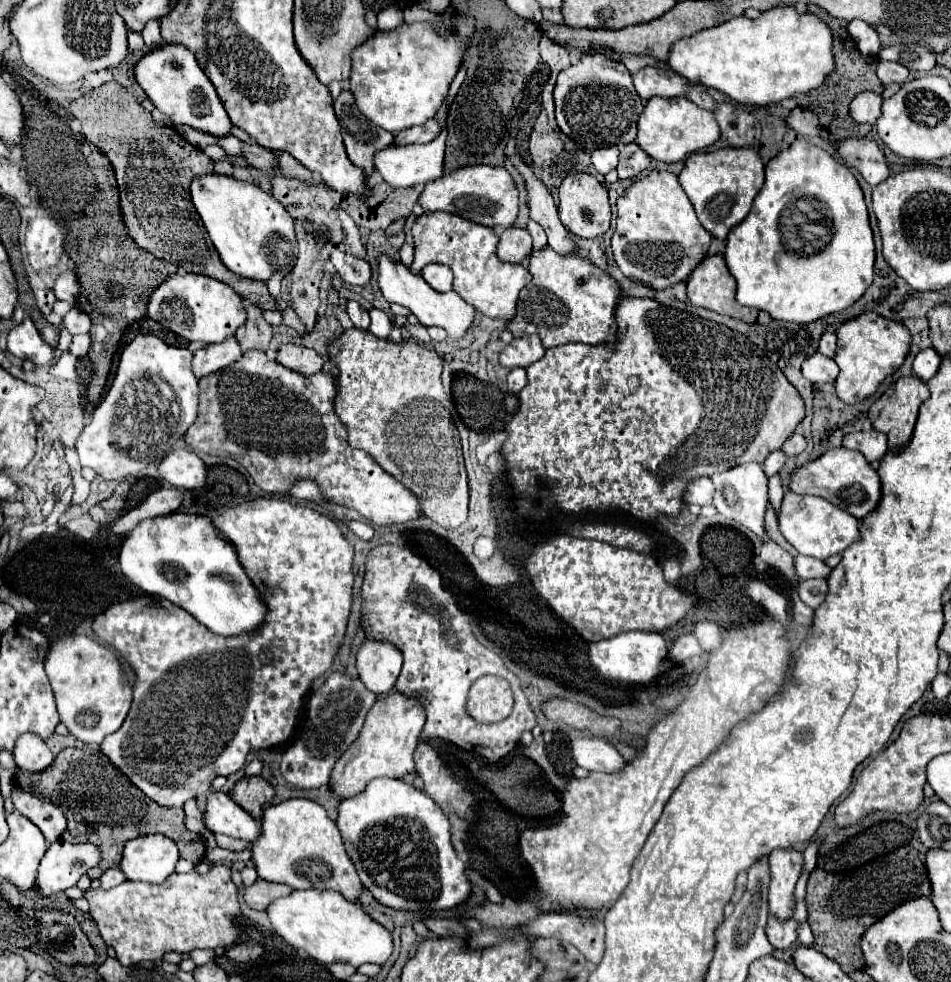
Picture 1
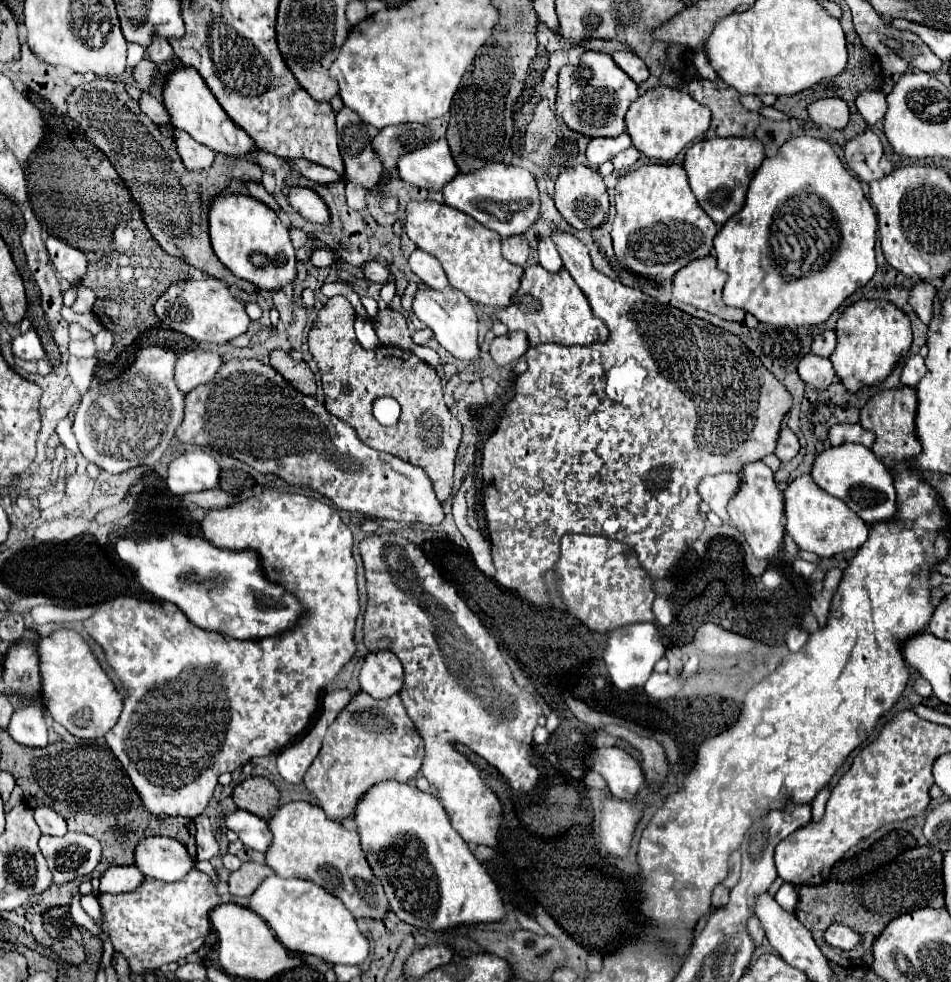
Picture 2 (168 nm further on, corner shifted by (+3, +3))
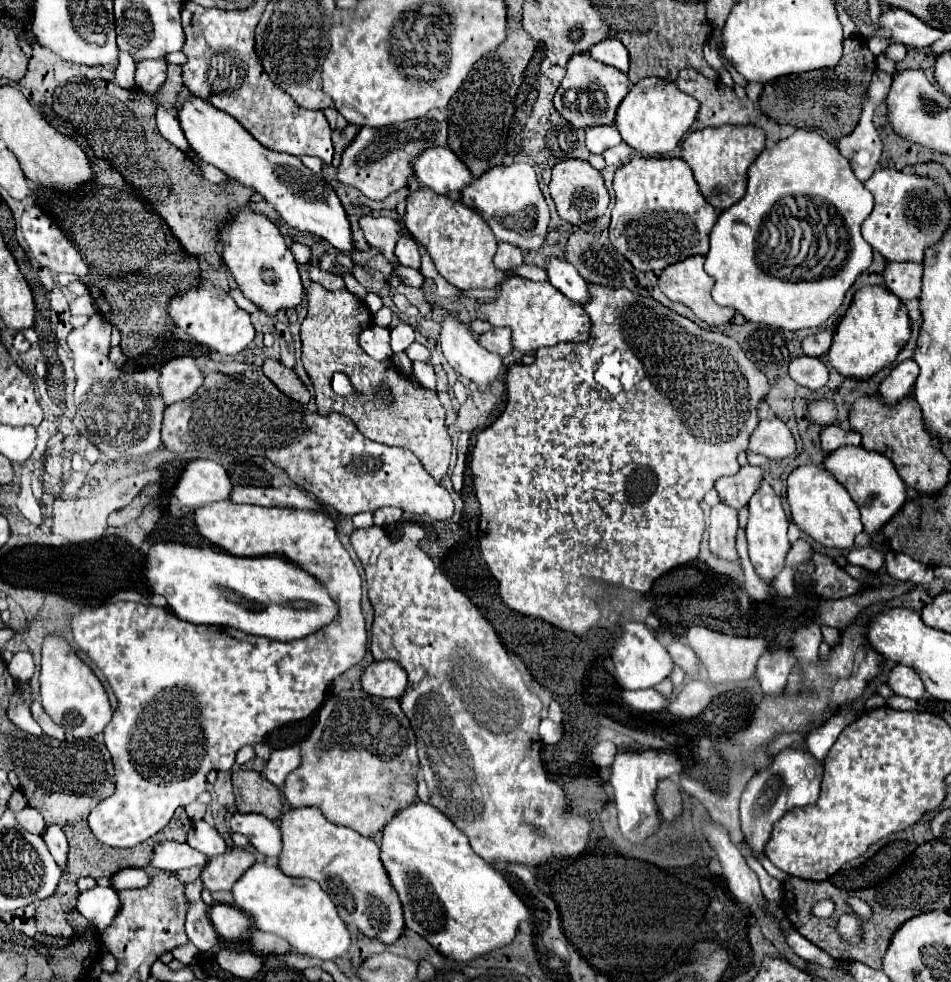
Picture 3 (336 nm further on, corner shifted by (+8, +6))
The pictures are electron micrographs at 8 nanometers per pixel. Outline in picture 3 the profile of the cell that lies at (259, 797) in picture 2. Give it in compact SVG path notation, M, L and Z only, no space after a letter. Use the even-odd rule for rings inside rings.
M238 770L232 774L232 784L238 812L258 812L270 820L278 820L282 816L280 790L258 772Z

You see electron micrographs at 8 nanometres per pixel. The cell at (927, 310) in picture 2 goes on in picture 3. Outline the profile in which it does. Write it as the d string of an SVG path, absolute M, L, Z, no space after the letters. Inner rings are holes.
M888 262L884 268L884 282L900 300L912 300L920 296L922 264L912 262Z

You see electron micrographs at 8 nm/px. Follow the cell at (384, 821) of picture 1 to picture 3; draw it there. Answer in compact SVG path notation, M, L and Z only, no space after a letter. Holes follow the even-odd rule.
M416 802L398 812L382 830L380 852L390 882L402 900L408 930L424 936L434 948L440 950L440 954L444 954L444 958L456 962L480 958L496 948L510 944L520 924L532 920L532 912L518 898L506 878L480 856L476 856L468 844L468 838L442 812L432 808L432 804Z

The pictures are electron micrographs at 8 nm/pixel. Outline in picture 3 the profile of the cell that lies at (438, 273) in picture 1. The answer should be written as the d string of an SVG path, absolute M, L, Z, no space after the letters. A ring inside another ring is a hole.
M402 236L398 242L396 242L396 256L398 256L398 262L402 266L410 266L410 268L420 268L420 254L418 254L418 244L412 240L412 238L406 238Z

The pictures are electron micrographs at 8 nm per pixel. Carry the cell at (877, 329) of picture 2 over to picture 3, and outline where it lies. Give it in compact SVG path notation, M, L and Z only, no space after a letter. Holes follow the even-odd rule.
M864 286L854 294L850 308L838 324L828 350L830 364L848 378L866 380L890 366L910 338L910 316L904 302L882 286Z

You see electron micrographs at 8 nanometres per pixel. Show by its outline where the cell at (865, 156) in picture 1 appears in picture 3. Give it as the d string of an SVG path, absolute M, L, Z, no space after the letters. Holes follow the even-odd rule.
M864 106L860 122L850 136L838 140L838 150L850 160L856 176L866 182L876 170L882 154L880 136L872 124L872 114L876 108Z

